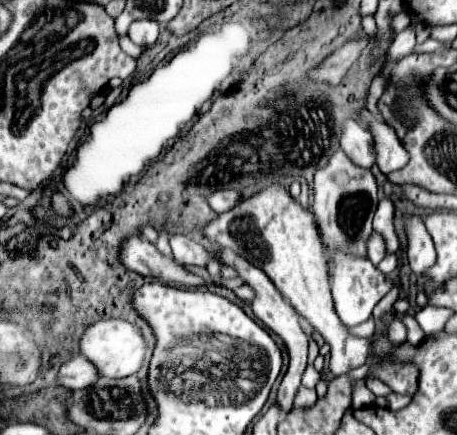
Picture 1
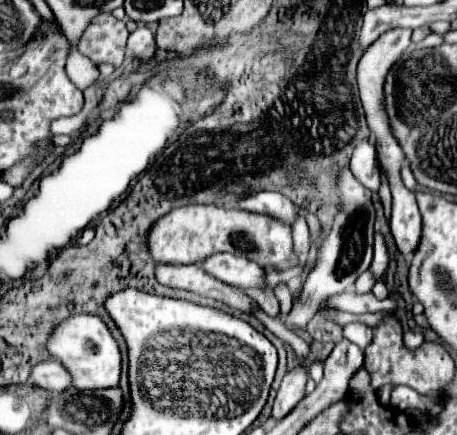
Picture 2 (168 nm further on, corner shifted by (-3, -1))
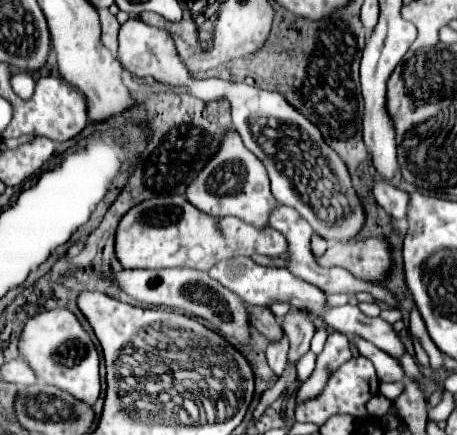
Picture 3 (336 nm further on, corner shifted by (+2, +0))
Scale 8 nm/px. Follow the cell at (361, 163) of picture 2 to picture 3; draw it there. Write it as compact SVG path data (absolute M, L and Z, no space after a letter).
M376 181L374 183L374 197L378 201L378 205L392 215L394 219L406 219L406 211L408 211L408 201L410 201L410 193L392 187L386 181Z

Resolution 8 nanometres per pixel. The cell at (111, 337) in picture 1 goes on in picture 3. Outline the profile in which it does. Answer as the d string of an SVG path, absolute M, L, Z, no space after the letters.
M68 309L42 311L28 319L24 325L18 351L32 367L36 377L46 383L72 393L78 401L96 401L100 395L100 375L98 375L98 351L90 335L82 329L80 321Z

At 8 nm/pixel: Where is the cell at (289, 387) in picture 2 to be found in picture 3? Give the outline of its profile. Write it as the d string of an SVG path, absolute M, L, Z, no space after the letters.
M290 309L284 315L284 333L290 339L288 363L300 361L308 353L314 329L314 317L308 317L308 313L300 313L300 309Z

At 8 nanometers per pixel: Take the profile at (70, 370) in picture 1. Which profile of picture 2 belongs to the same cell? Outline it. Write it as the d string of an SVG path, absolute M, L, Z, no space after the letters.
M55 360L37 364L33 368L31 380L33 380L33 384L37 384L39 388L45 388L49 392L61 392L61 390L73 388L73 380L69 378L69 372L65 370L65 366L61 366L61 362L55 362Z

